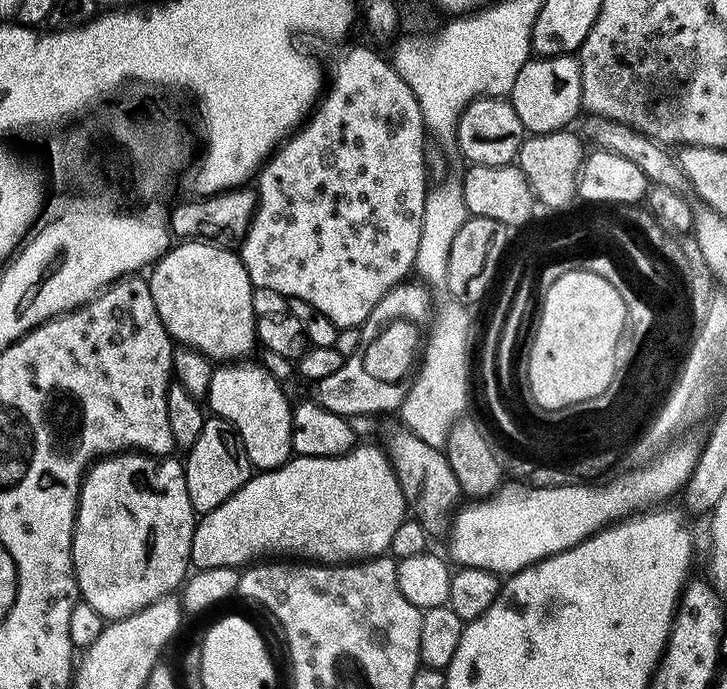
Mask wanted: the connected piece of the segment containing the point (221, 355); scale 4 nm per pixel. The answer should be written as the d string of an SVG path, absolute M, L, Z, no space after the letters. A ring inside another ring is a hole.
M203 238L176 243L151 265L146 276L162 326L177 345L198 350L213 362L240 362L251 357L252 347L258 344L258 309L252 301L254 285L239 255Z

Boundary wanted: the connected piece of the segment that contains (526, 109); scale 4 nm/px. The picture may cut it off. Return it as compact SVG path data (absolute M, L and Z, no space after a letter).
M575 55L530 58L518 72L508 101L514 106L525 131L533 135L565 129L582 108L579 59Z

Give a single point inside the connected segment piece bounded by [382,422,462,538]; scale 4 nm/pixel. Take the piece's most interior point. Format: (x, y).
(430, 490)

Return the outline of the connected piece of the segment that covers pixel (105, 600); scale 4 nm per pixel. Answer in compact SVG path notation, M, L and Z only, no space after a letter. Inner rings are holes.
M129 450L97 459L92 467L84 473L80 486L80 501L76 504L76 529L72 535L72 561L76 571L76 584L80 588L81 597L102 614L105 621L111 622L132 616L138 610L150 606L150 602L160 600L163 596L175 593L184 584L190 572L192 558L192 532L196 529L197 513L192 510L190 494L186 490L186 474L183 463L176 458L149 456L142 452Z

